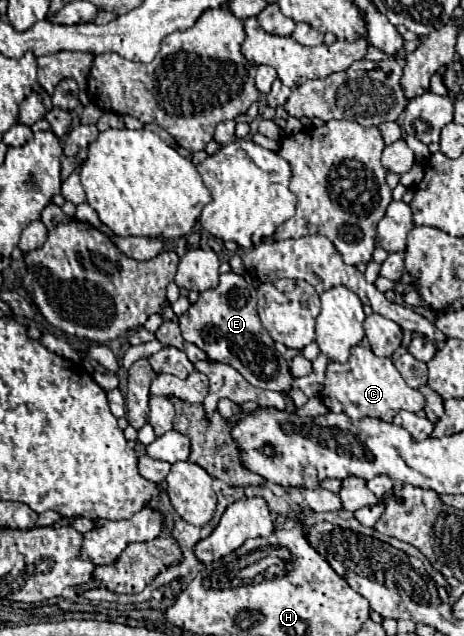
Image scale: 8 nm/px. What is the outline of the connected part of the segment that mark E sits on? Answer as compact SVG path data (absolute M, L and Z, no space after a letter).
M229 271L221 275L221 283L215 289L199 293L195 305L179 317L183 339L203 349L211 361L227 363L235 367L253 387L287 391L291 389L293 375L289 373L285 357L275 351L275 341L263 329L257 315L257 289L241 275Z

